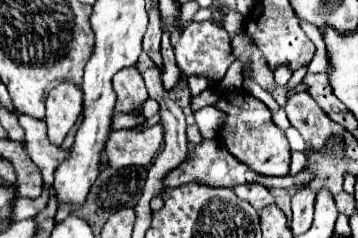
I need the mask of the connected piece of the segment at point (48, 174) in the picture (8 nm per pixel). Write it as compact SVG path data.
M18 114L20 126L24 128L24 148L28 156L34 160L34 164L42 170L44 184L52 186L54 170L62 160L66 160L68 150L62 150L58 146L52 146L46 138L46 122L44 120L34 120L30 116Z

